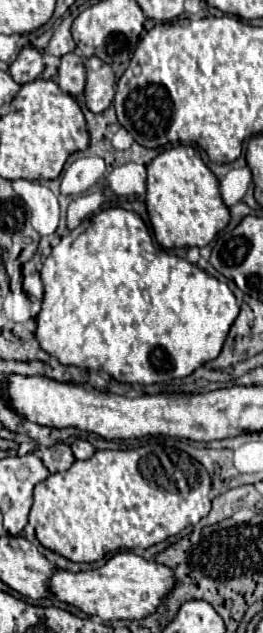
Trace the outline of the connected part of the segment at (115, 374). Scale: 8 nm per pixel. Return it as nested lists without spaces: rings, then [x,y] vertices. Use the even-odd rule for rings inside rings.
[[[103,209],[61,237],[41,267],[45,297],[37,315],[39,345],[63,365],[103,371],[119,383],[153,385],[191,375],[203,363],[217,359],[223,341],[239,315],[233,291],[183,257],[169,255],[151,237],[135,211]]]

